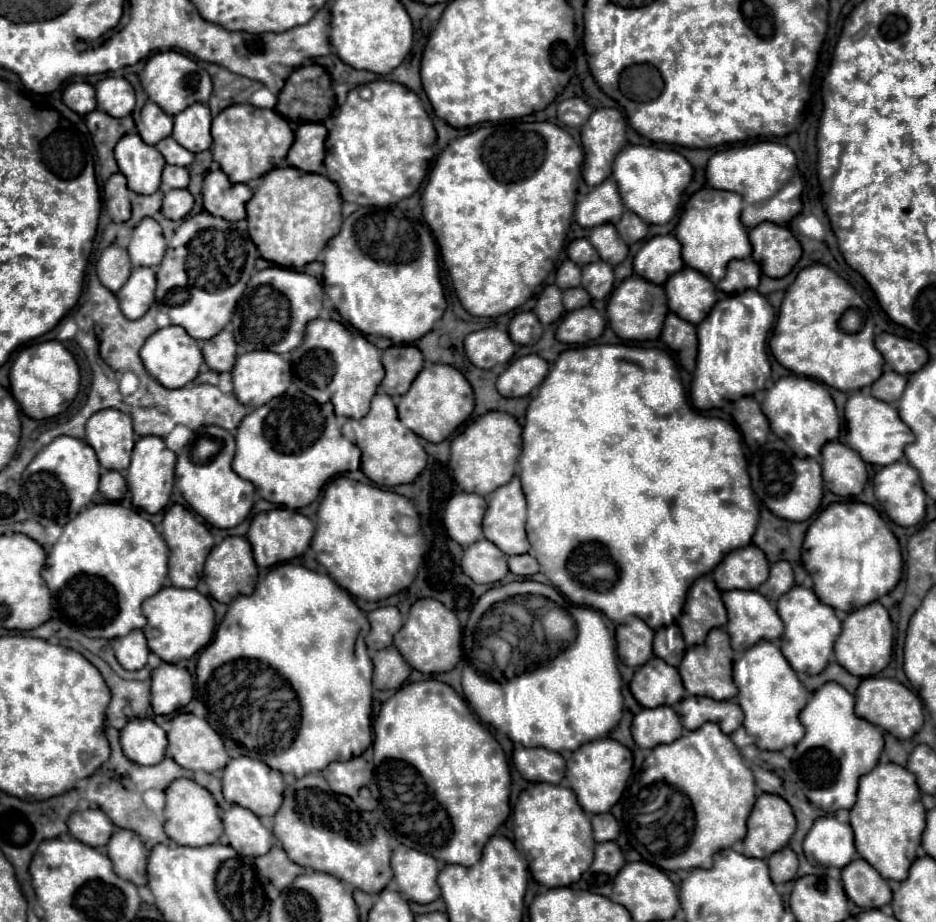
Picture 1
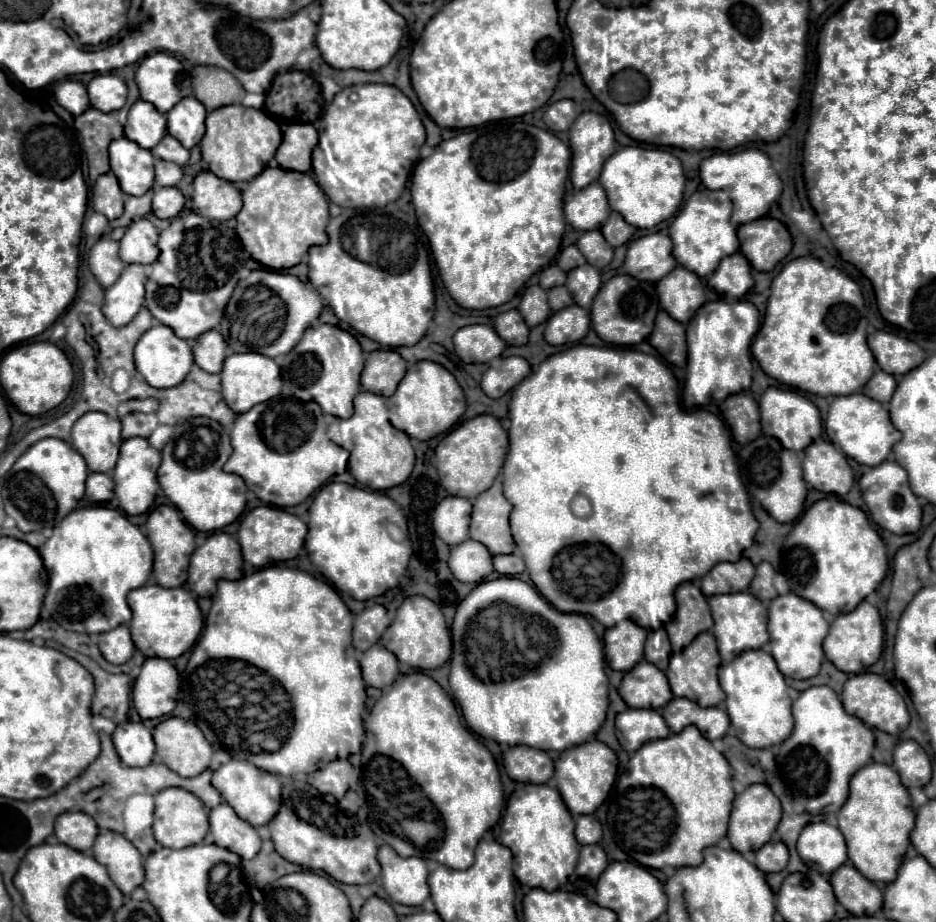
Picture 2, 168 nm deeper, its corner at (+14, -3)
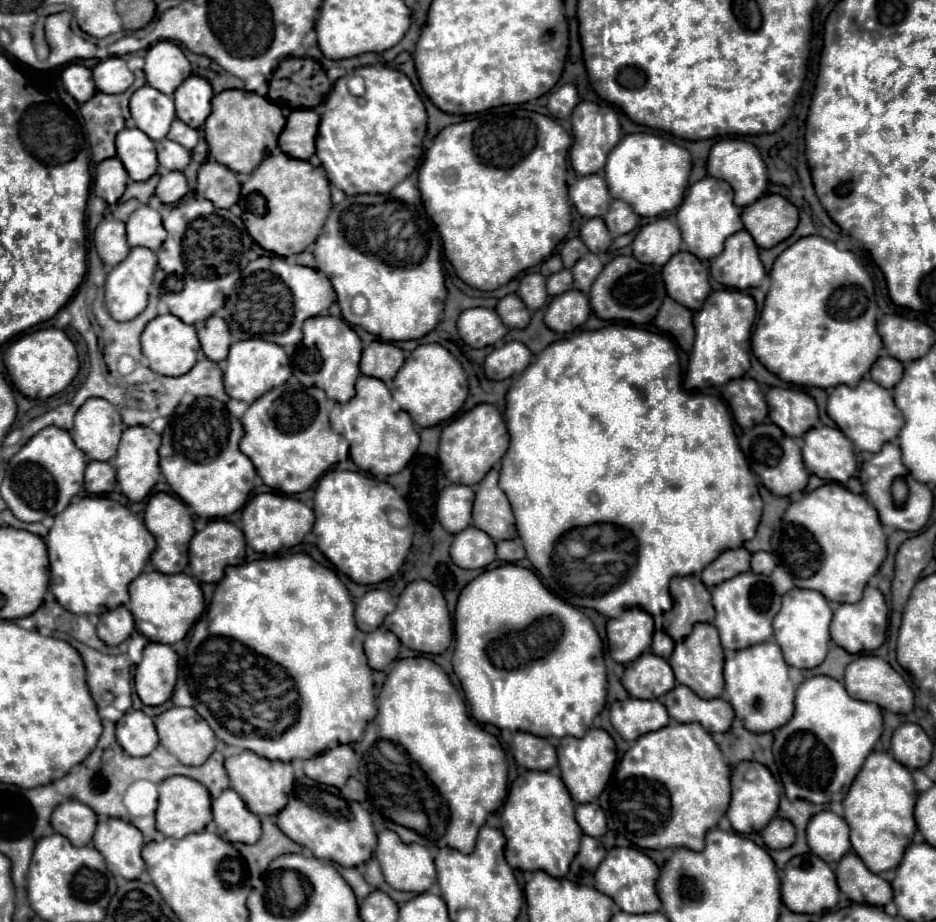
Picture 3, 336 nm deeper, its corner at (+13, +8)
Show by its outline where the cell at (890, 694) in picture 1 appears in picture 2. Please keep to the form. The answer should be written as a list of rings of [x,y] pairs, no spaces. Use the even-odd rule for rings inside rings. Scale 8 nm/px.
[[[871,672],[851,676],[845,682],[841,702],[847,714],[853,714],[855,718],[861,718],[867,726],[883,730],[887,734],[901,734],[909,724],[909,712],[907,712],[903,696],[885,678],[871,674]]]

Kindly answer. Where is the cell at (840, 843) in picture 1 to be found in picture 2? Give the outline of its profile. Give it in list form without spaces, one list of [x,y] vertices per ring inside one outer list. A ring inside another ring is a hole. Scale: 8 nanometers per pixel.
[[[811,822],[797,840],[797,852],[809,868],[831,874],[847,860],[847,848],[839,828],[827,822]]]

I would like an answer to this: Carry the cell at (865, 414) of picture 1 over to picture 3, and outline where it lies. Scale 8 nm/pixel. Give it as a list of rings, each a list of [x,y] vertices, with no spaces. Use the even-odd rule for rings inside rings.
[[[862,379],[856,387],[834,387],[828,397],[828,415],[840,427],[840,431],[854,443],[856,451],[878,453],[884,443],[894,441],[904,425],[904,415],[898,411],[892,399],[892,391],[878,387],[872,379]]]

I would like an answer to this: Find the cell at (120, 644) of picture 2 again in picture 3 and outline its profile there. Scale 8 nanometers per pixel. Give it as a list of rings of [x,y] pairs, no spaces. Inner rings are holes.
[[[120,605],[98,617],[96,631],[106,645],[120,645],[134,631],[134,617],[124,605]]]

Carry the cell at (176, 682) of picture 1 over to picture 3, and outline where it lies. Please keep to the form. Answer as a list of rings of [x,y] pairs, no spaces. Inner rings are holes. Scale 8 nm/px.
[[[148,643],[136,667],[134,685],[144,705],[162,705],[170,699],[178,677],[178,655],[170,645]]]

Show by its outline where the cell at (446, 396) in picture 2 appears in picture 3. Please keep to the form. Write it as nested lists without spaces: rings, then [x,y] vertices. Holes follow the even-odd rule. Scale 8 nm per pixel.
[[[418,345],[390,383],[392,397],[420,427],[434,427],[454,417],[468,397],[468,379],[460,361],[442,345]]]

